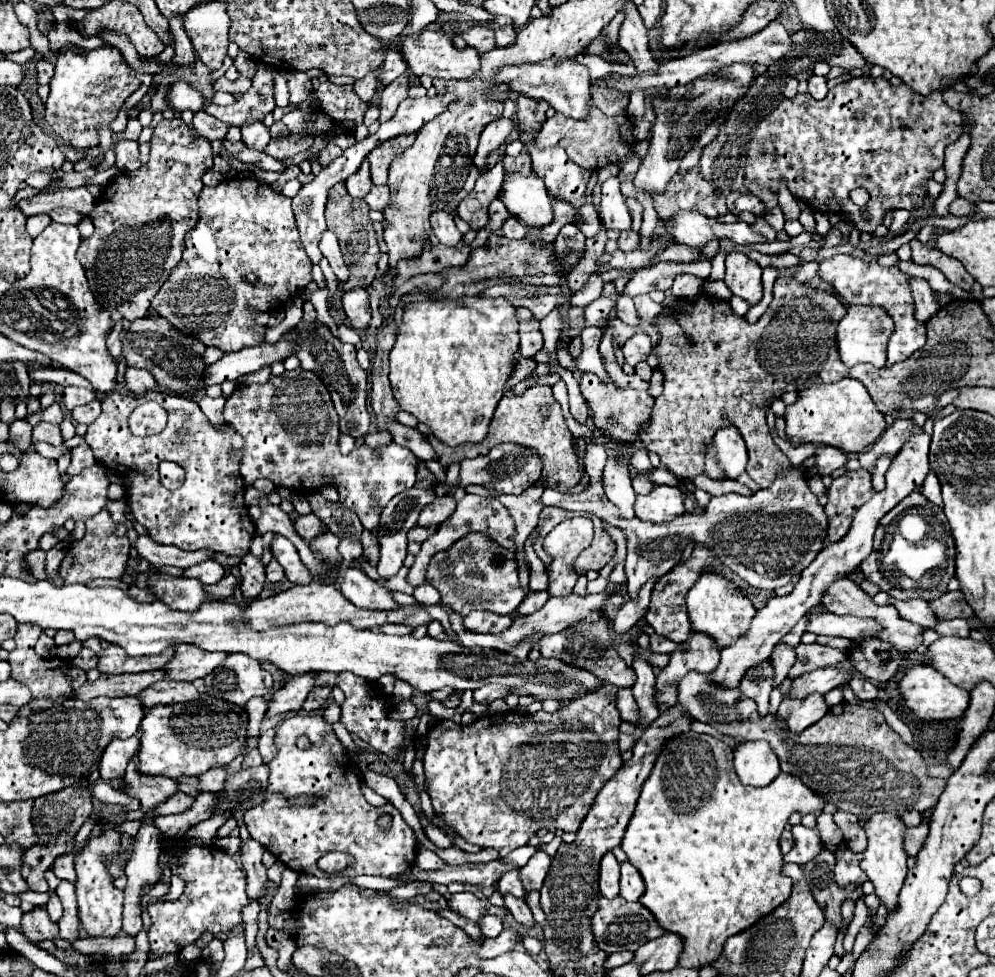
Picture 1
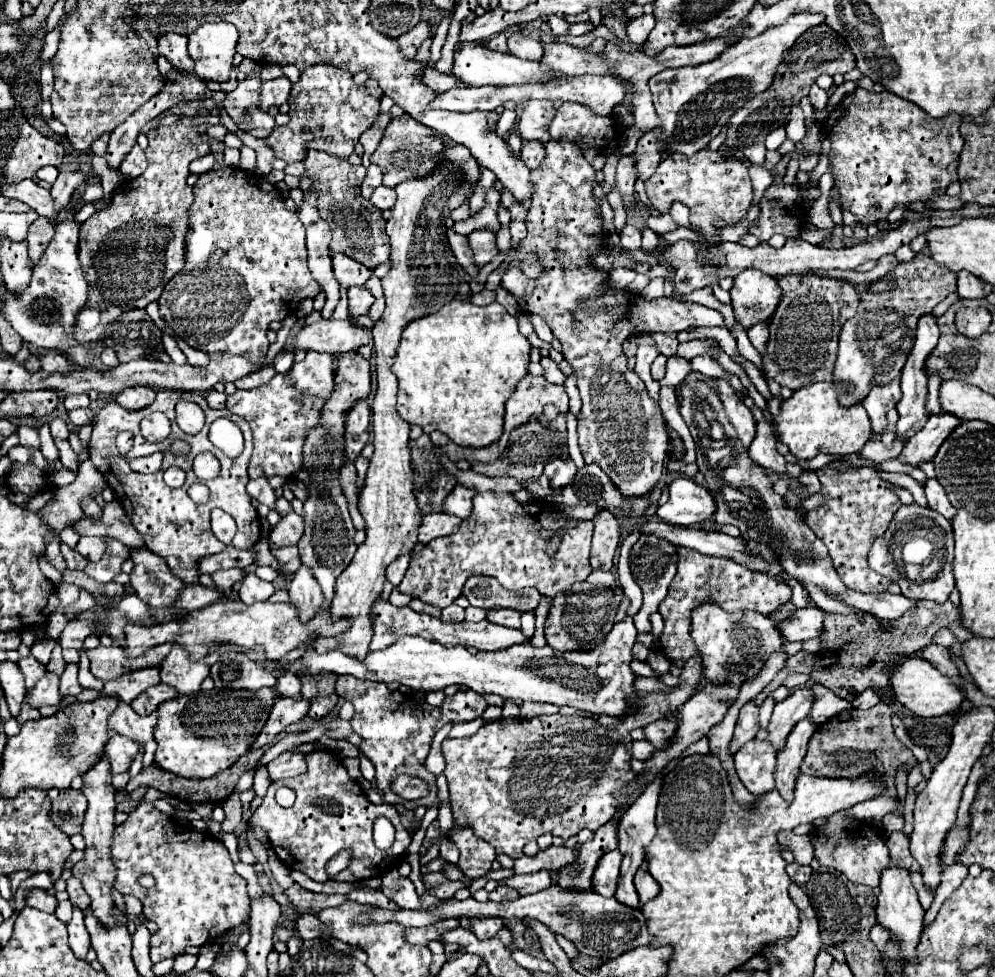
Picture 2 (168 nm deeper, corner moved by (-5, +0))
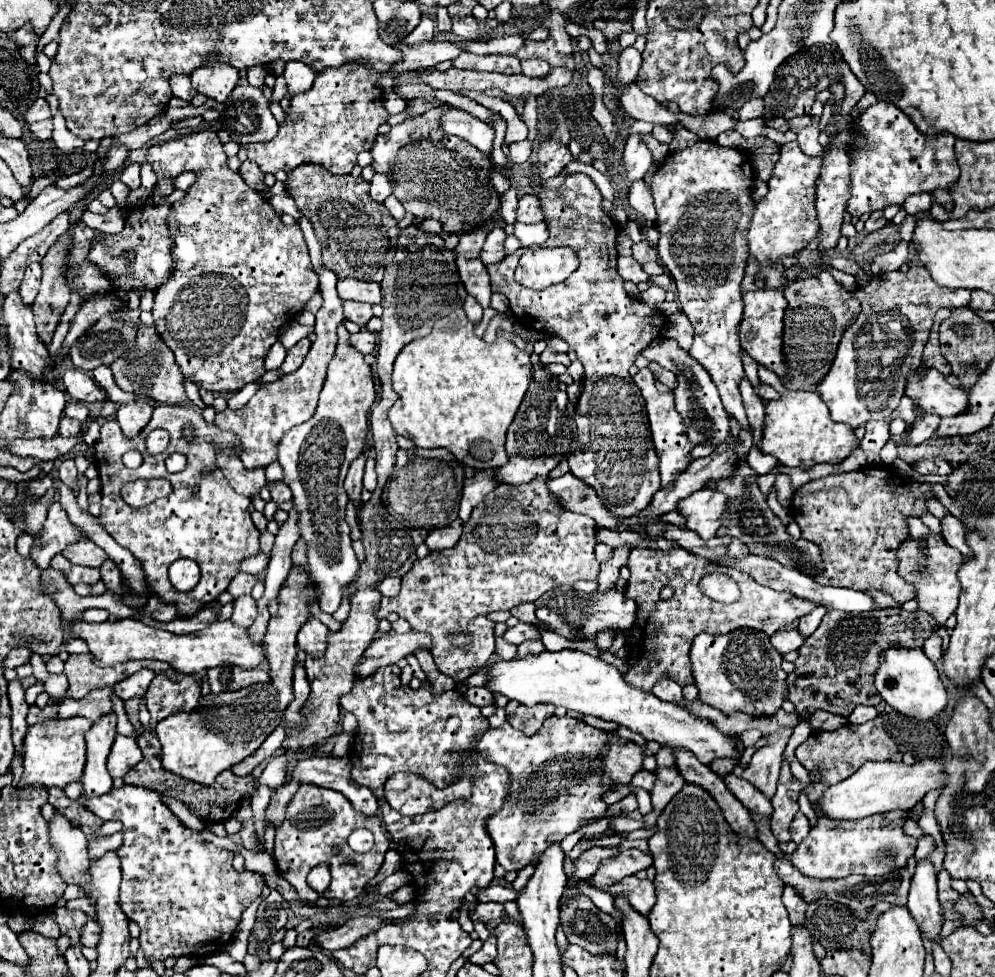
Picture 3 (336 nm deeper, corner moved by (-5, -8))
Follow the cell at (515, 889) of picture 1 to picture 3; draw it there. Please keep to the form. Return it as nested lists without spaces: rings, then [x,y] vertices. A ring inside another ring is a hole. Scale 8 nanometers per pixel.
[[[477,903],[475,909],[471,911],[471,921],[481,921],[481,923],[487,923],[487,921],[493,921],[493,919],[499,919],[503,915],[503,905],[501,903]]]

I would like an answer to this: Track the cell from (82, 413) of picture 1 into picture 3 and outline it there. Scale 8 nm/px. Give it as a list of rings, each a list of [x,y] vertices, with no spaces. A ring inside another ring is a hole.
[[[63,417],[61,423],[59,423],[59,435],[61,435],[61,437],[73,437],[73,435],[79,435],[81,425],[83,425],[83,423],[79,423],[79,421],[75,421],[75,419]]]

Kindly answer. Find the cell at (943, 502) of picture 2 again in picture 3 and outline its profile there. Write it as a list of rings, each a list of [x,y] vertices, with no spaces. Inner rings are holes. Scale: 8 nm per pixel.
[[[947,515],[945,519],[941,519],[941,525],[943,525],[943,537],[945,537],[947,545],[957,549],[963,557],[971,557],[973,553],[965,541],[965,527],[961,525],[961,521],[955,519],[953,515]]]

